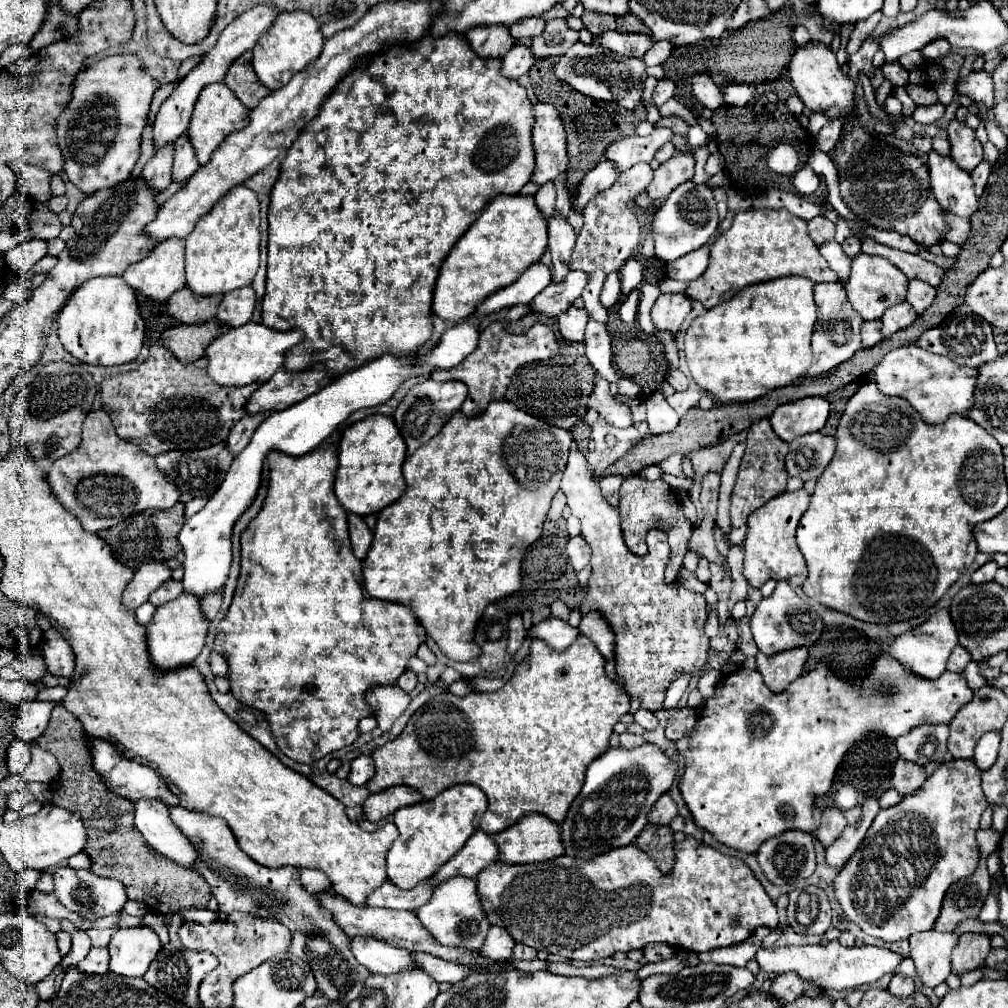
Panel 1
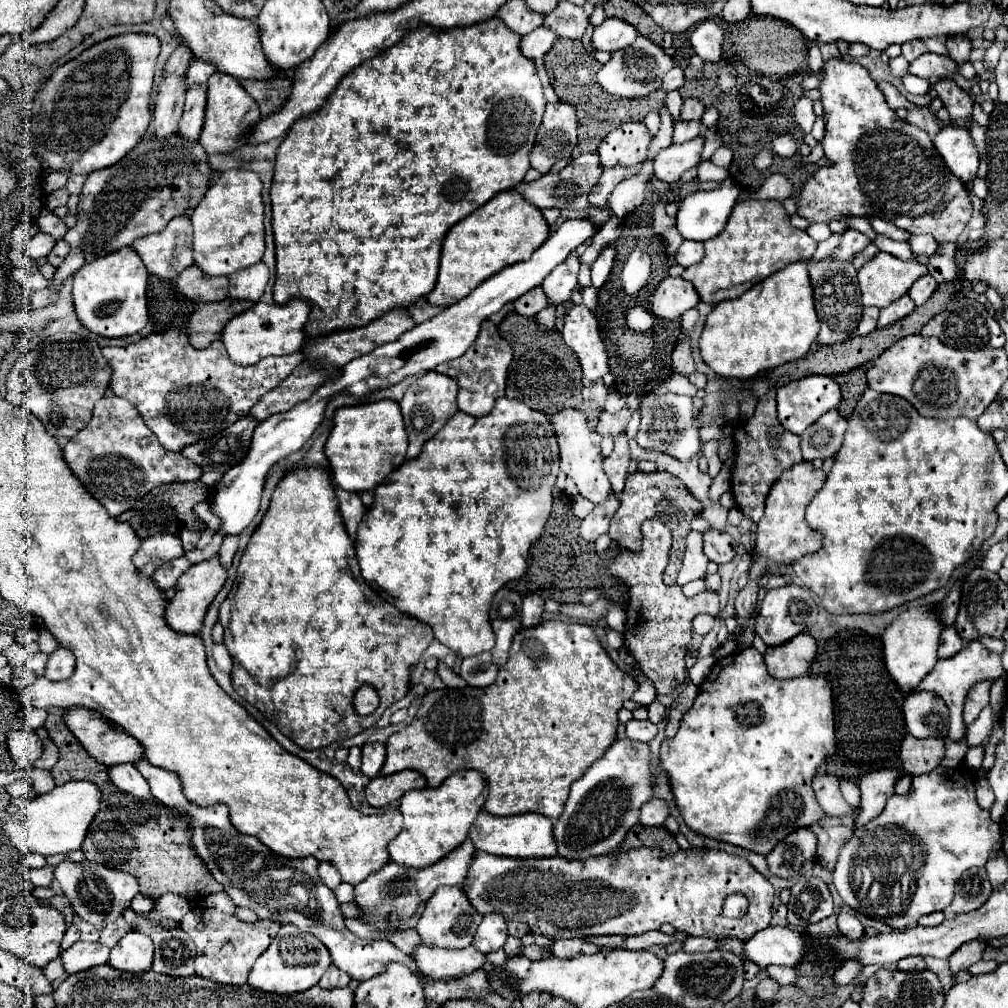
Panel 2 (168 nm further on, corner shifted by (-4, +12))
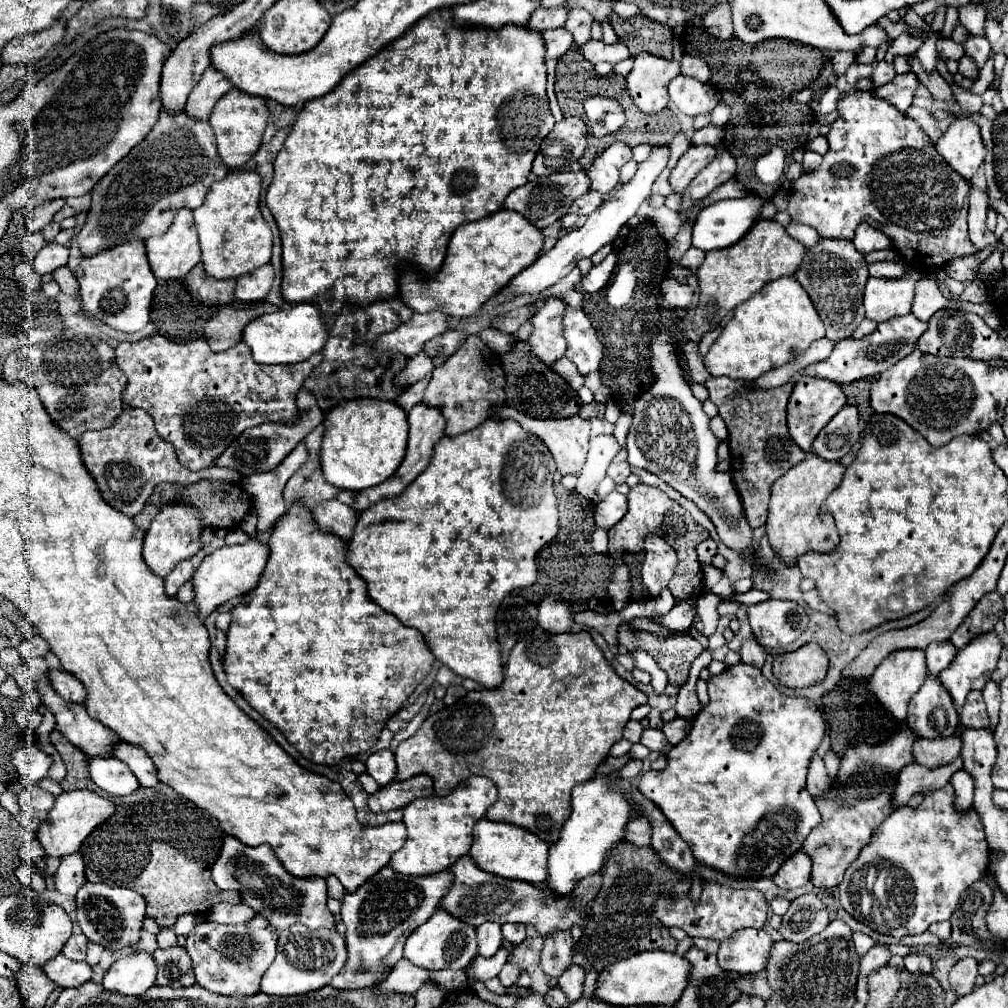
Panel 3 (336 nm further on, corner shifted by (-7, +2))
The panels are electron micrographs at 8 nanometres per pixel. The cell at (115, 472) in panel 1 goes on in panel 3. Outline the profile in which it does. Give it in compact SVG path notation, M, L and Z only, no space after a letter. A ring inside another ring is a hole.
M123 407L121 415L113 421L111 427L105 427L101 431L89 431L83 433L79 439L81 459L85 463L85 469L95 479L103 499L117 511L121 511L125 517L135 517L153 489L159 483L183 483L191 485L201 479L223 479L223 481L239 481L241 475L233 469L217 469L207 467L201 471L189 471L185 469L175 453L173 447L167 441L161 441L153 427L153 419L147 411L135 409L135 407Z

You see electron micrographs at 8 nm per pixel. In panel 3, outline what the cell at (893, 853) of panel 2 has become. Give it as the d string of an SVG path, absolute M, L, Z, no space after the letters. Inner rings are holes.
M945 785L943 789L925 793L919 807L895 809L871 835L871 841L861 849L859 857L849 865L839 885L841 907L851 913L859 923L867 923L877 933L905 937L927 931L935 921L945 921L953 915L959 903L959 895L971 883L979 881L987 873L989 865L989 843L981 817L975 809L957 811L955 789Z

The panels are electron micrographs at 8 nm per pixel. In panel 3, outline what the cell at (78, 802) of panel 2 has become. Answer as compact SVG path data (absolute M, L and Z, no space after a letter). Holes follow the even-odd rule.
M75 789L75 791L63 791L57 799L53 809L49 811L47 819L41 823L37 839L41 847L45 849L47 857L65 857L71 853L77 853L81 843L87 839L87 835L105 819L109 819L115 813L115 803L97 795L89 789Z

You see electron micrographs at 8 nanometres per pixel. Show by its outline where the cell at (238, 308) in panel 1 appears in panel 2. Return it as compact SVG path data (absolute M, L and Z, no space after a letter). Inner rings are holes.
M256 263L254 267L246 267L230 275L230 297L256 303L260 301L266 283L268 283L268 267L266 263Z

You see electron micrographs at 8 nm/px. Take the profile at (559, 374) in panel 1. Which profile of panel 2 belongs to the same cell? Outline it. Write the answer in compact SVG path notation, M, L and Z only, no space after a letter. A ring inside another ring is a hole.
M510 313L502 325L500 335L510 341L514 359L508 367L508 381L506 381L506 397L526 403L532 409L542 413L556 413L562 407L576 407L582 401L582 369L580 363L562 343L562 337L552 329L548 333L538 331L534 317L522 317L518 313Z

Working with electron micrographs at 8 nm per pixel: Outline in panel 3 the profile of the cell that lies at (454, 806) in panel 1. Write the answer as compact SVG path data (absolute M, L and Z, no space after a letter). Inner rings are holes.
M473 775L461 781L447 797L427 797L411 801L403 809L403 823L407 825L405 845L393 853L391 867L403 875L433 875L455 865L455 861L469 853L473 843L473 825L497 801L497 787L491 779Z

